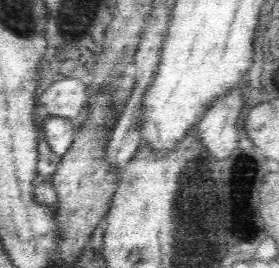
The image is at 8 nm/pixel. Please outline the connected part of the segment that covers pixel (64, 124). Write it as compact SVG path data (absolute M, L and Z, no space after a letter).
M48 115L43 119L43 137L51 152L57 157L63 157L71 147L75 126L71 119Z

